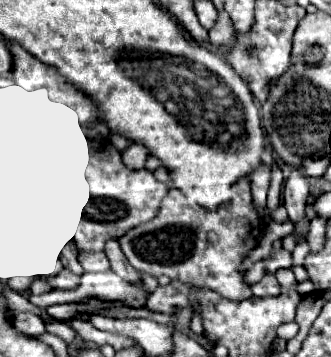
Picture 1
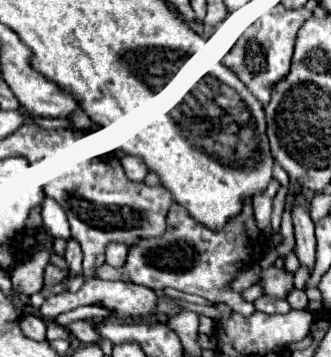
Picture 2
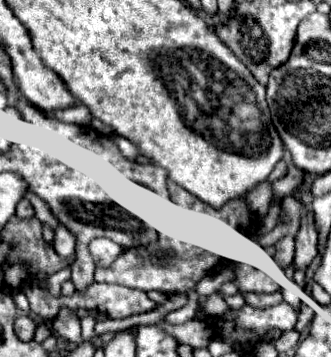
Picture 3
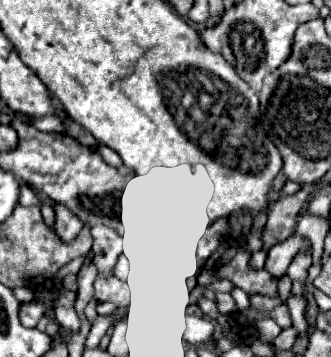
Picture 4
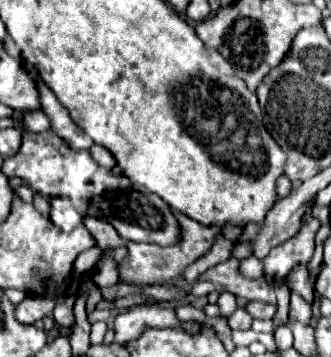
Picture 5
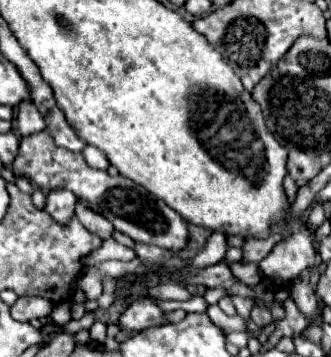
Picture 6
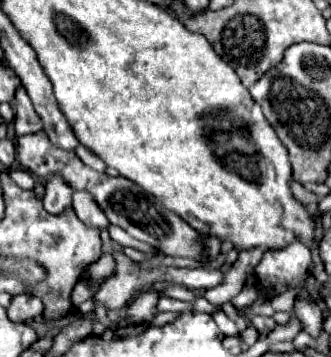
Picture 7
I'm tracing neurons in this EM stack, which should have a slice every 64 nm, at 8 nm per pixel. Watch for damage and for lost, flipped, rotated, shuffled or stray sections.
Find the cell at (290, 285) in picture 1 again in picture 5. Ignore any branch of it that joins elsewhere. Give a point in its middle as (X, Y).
(304, 335)

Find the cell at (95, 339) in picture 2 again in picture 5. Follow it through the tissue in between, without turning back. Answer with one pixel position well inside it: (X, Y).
(63, 311)

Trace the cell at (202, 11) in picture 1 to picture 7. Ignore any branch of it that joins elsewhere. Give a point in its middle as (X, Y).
(197, 1)

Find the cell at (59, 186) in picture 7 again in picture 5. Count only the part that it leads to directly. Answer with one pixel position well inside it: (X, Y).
(66, 218)

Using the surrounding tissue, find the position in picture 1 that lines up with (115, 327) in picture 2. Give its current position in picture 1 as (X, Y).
(113, 324)

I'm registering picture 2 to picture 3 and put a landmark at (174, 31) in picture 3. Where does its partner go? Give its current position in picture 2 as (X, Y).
(163, 35)

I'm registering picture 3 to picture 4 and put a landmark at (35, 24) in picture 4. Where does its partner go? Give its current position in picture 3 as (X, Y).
(45, 8)

